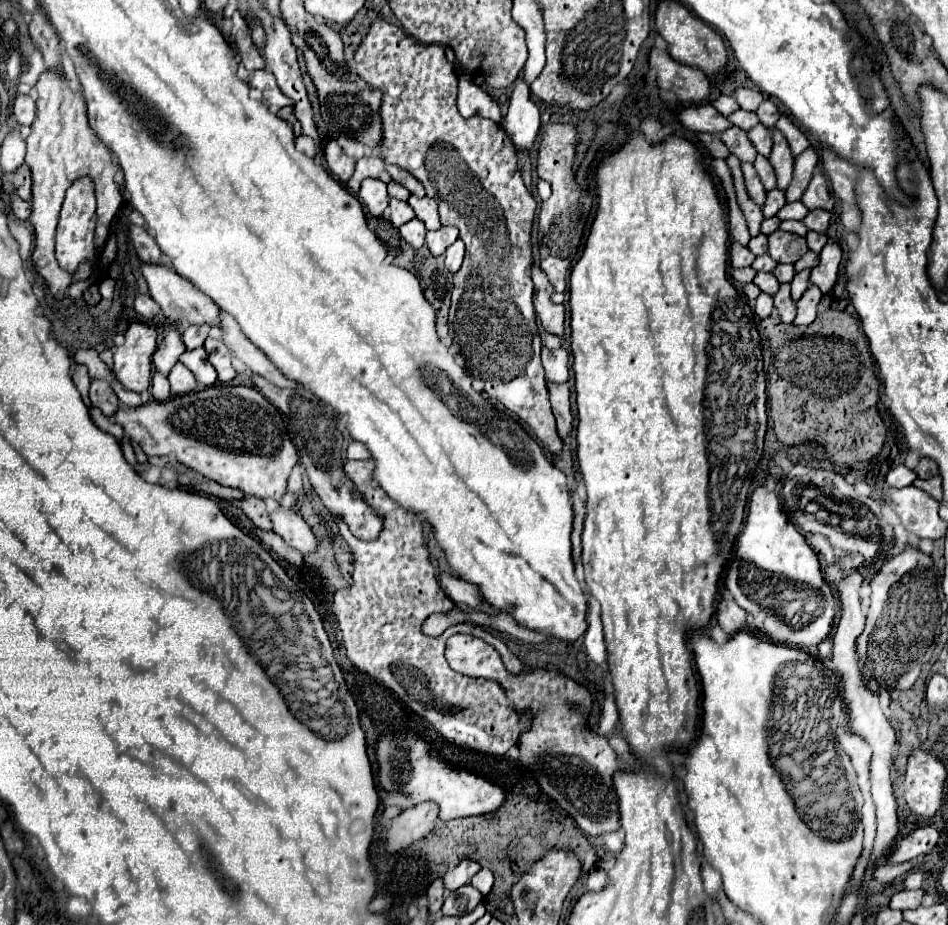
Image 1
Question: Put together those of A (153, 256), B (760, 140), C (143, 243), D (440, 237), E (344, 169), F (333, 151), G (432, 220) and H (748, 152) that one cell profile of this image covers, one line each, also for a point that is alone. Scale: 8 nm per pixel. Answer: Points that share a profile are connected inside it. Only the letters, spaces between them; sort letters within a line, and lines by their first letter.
A C
B
D
E F
G
H

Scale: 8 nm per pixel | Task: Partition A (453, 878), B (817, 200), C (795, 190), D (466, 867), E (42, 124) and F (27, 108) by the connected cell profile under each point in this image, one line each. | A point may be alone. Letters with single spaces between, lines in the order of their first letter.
A D
B
C
E
F

